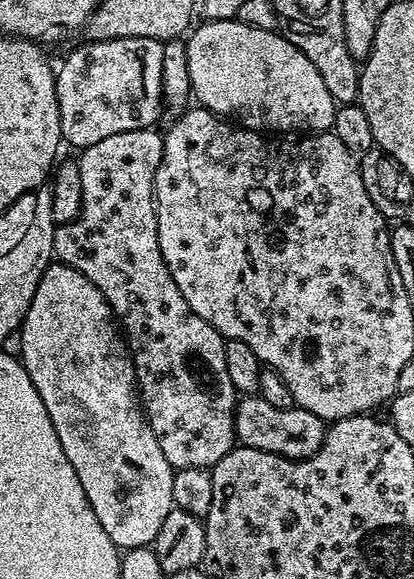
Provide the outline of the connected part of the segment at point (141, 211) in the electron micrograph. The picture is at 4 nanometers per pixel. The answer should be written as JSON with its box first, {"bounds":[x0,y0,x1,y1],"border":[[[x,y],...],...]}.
{"bounds":[53,128,246,478],"border":[[[156,128],[136,129],[135,131],[127,131],[119,135],[111,135],[107,139],[103,139],[99,143],[95,143],[91,147],[80,150],[79,164],[81,167],[81,182],[83,183],[83,203],[81,204],[81,216],[75,221],[69,222],[68,225],[59,225],[55,231],[55,243],[53,244],[53,252],[56,260],[62,265],[70,265],[75,271],[79,271],[87,279],[91,279],[91,283],[95,283],[95,287],[99,287],[99,291],[105,297],[105,302],[109,308],[113,310],[114,318],[119,322],[120,328],[123,330],[124,340],[127,342],[127,348],[133,358],[133,369],[137,372],[137,387],[139,390],[139,400],[143,406],[145,420],[149,422],[151,431],[155,431],[155,443],[153,450],[159,459],[160,467],[164,471],[166,478],[174,477],[205,477],[214,473],[223,463],[230,461],[233,457],[238,456],[246,448],[243,439],[235,436],[233,431],[233,411],[235,408],[235,390],[231,383],[231,375],[227,375],[227,365],[225,363],[225,342],[226,338],[221,336],[221,332],[215,327],[211,327],[211,323],[207,323],[199,315],[195,315],[195,311],[191,311],[191,307],[187,303],[187,299],[183,299],[183,295],[179,291],[179,287],[175,283],[175,279],[169,274],[167,263],[161,254],[159,247],[159,235],[157,234],[157,207],[153,196],[153,184],[155,183],[155,175],[157,168],[161,162],[161,152],[165,146],[162,134],[156,133]]]}

